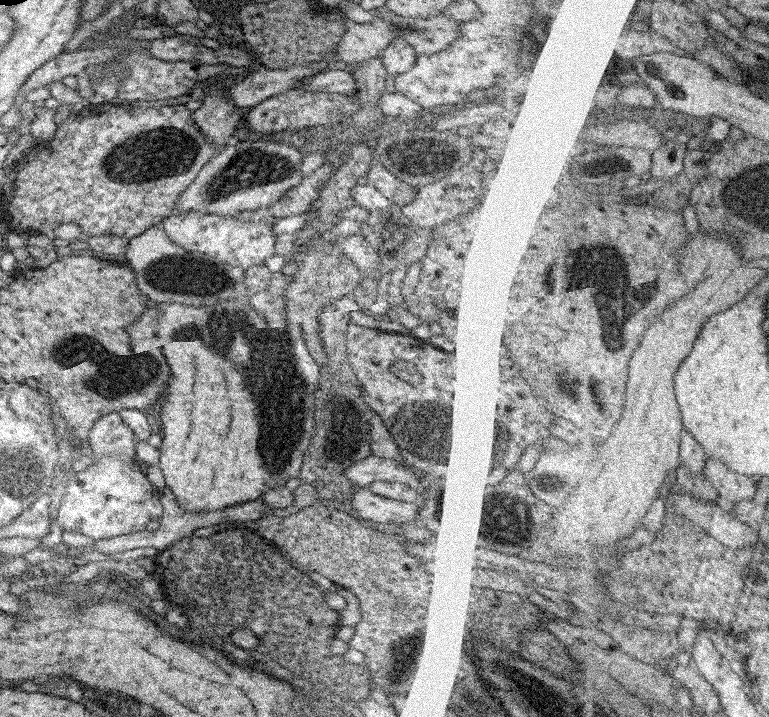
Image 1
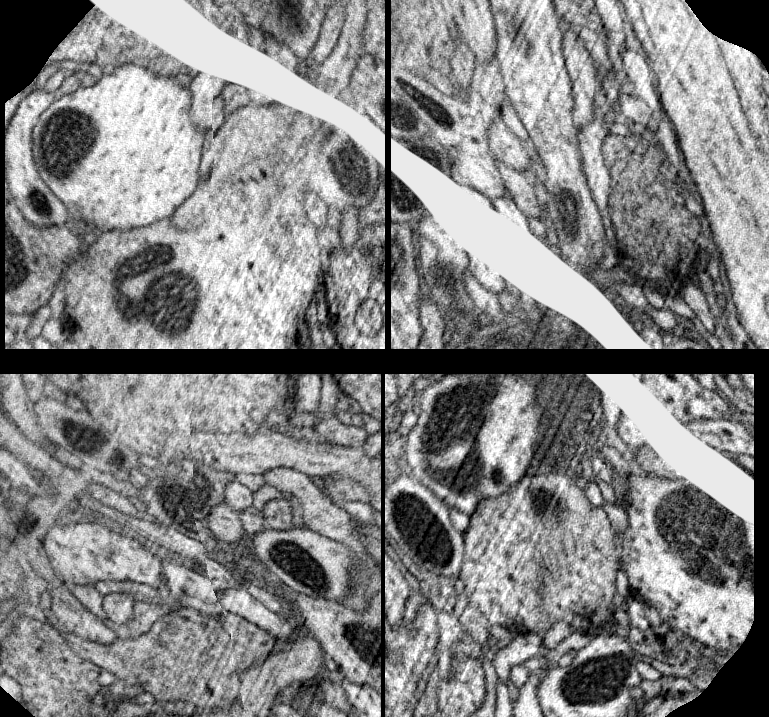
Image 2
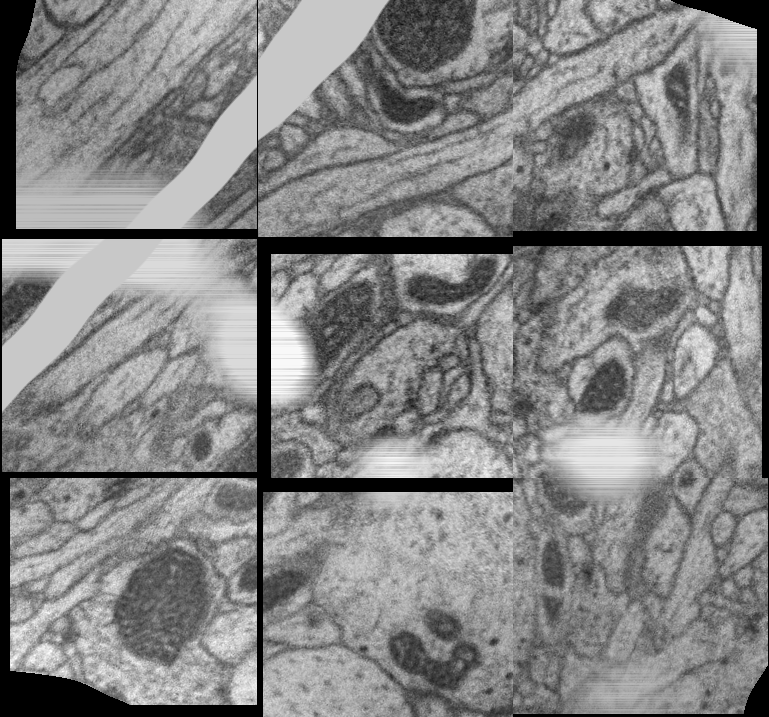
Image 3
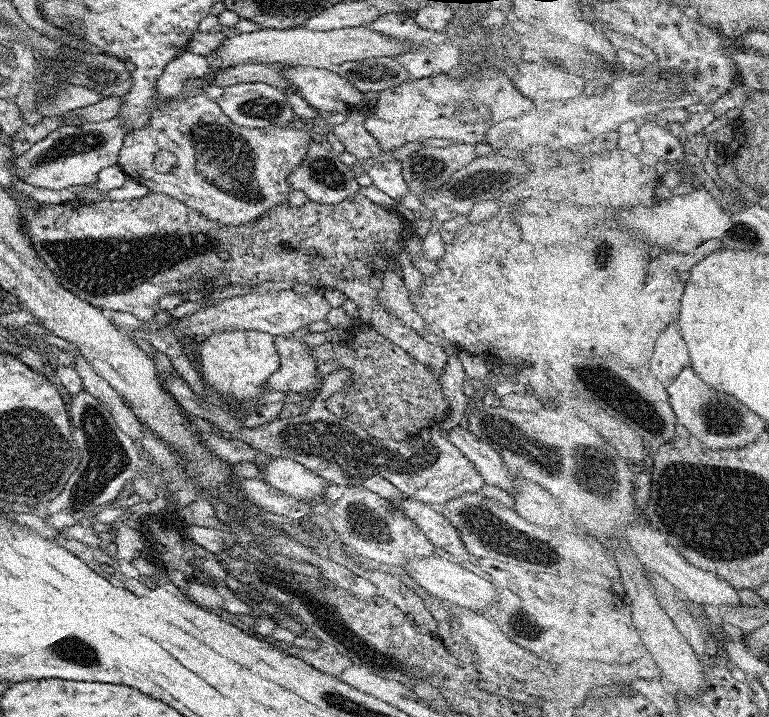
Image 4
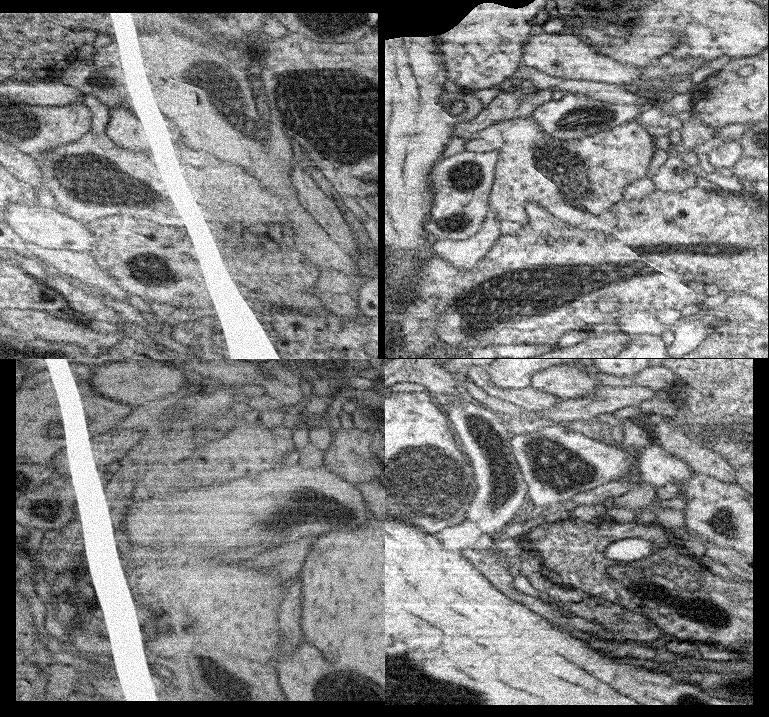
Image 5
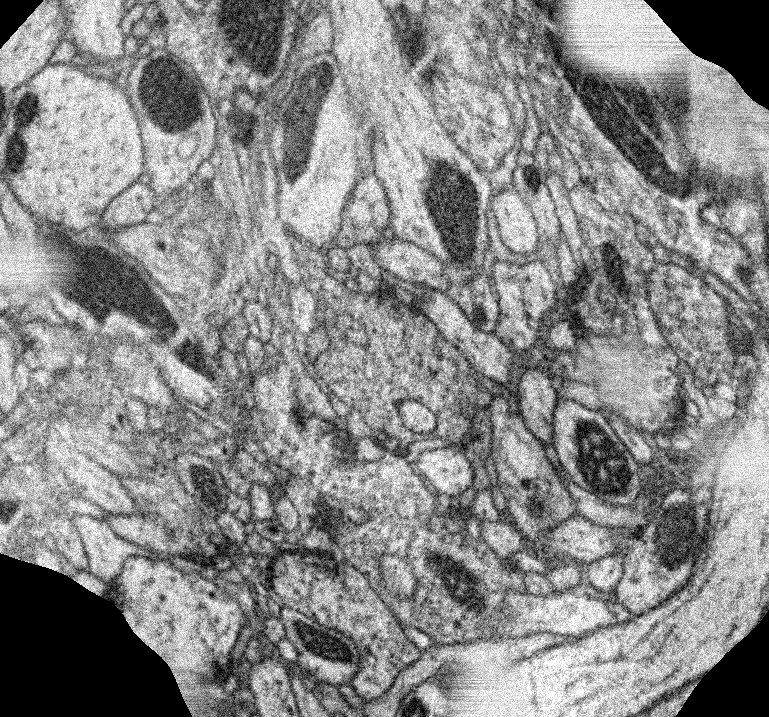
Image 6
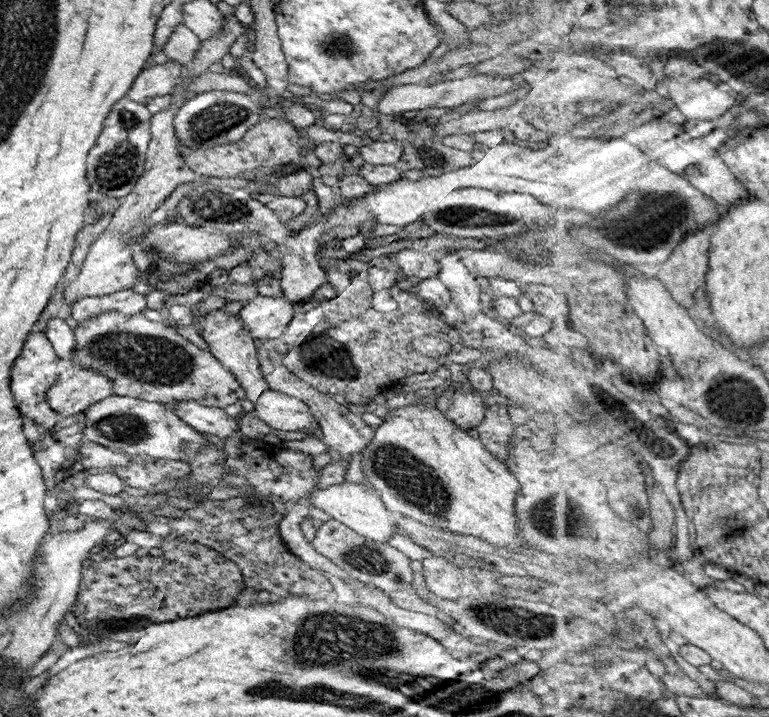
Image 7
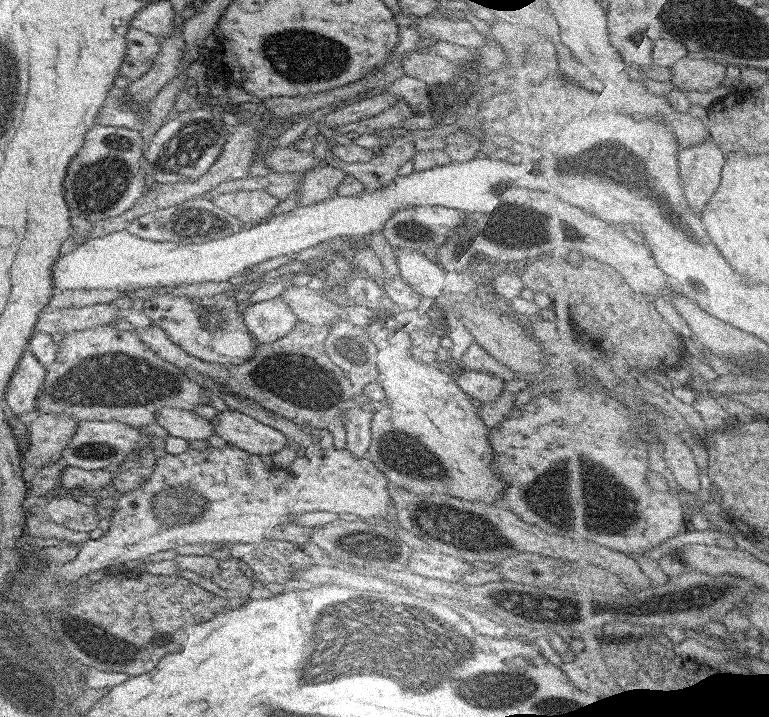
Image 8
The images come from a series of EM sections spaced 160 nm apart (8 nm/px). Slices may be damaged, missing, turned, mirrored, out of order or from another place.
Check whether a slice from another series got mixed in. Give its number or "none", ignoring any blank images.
none

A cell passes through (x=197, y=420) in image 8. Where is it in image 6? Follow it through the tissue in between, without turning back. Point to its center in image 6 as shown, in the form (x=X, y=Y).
(x=538, y=398)

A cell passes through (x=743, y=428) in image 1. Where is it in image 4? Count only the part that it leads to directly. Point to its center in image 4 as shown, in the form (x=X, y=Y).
(x=768, y=330)

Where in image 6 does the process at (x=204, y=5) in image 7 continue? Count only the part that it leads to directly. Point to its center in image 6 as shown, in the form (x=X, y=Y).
(x=269, y=682)

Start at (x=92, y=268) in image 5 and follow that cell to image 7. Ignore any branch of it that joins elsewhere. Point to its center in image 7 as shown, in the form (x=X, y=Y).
(x=369, y=562)

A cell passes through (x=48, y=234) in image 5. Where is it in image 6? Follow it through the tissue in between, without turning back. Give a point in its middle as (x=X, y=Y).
(x=518, y=227)

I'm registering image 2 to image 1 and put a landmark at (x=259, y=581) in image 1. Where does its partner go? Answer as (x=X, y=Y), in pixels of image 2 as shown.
(x=633, y=216)

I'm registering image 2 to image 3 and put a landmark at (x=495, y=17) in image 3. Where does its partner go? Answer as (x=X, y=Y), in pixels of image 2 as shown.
(x=661, y=594)

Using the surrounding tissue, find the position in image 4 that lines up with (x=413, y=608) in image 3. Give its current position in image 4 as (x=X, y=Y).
(x=582, y=304)

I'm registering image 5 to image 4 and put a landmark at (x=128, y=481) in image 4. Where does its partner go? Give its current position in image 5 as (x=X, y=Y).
(x=536, y=503)

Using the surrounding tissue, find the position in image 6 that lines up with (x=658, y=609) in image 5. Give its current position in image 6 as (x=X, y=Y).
(x=639, y=271)

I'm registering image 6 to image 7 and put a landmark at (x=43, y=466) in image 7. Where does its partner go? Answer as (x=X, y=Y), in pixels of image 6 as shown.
(x=699, y=508)

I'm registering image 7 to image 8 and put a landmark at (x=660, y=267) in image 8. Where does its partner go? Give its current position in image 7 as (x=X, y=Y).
(x=662, y=293)

